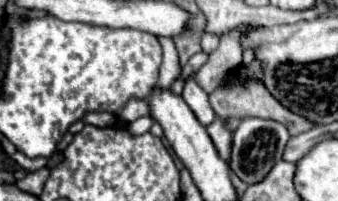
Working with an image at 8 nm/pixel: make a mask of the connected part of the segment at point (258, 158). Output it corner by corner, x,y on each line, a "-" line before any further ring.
246,117
240,121
240,125
232,133
232,149
230,149
230,171
238,175
246,185
256,185
256,181
262,181
272,165
282,159
286,143
290,139
290,133
286,125
270,119
258,119
258,117

